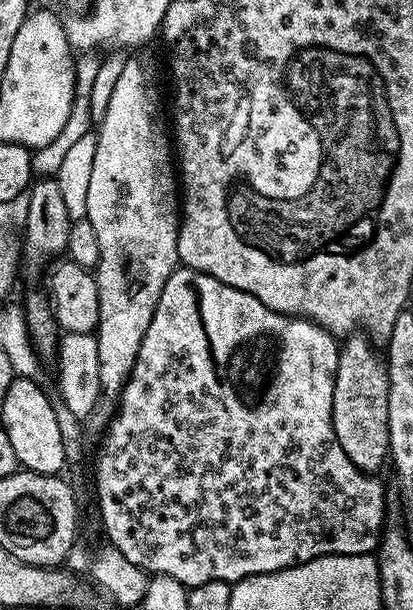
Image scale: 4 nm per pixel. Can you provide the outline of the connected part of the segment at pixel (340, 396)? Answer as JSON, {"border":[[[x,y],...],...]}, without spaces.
{"border":[[[345,338],[338,347],[340,360],[334,377],[332,424],[342,453],[350,457],[358,470],[376,473],[389,458],[388,369],[385,360],[381,356],[379,359],[363,338],[356,338]]]}

